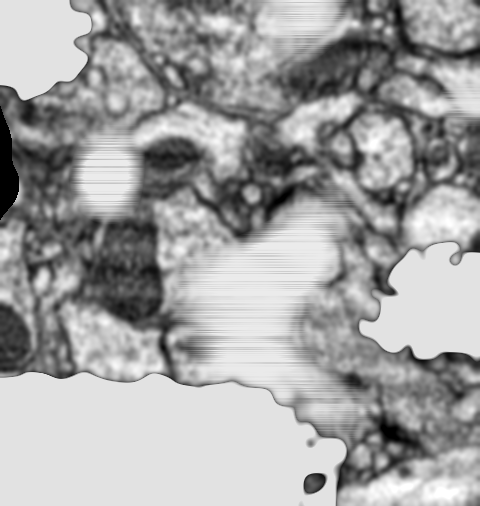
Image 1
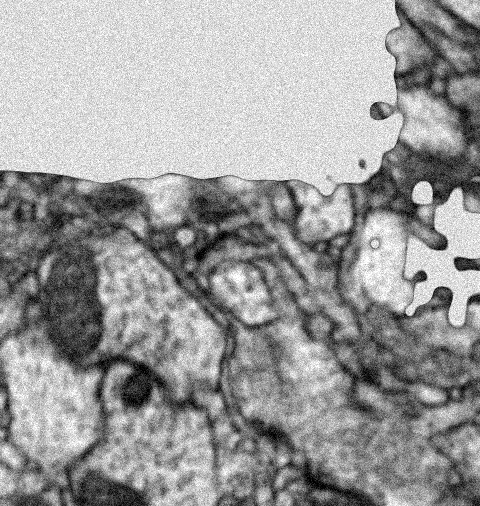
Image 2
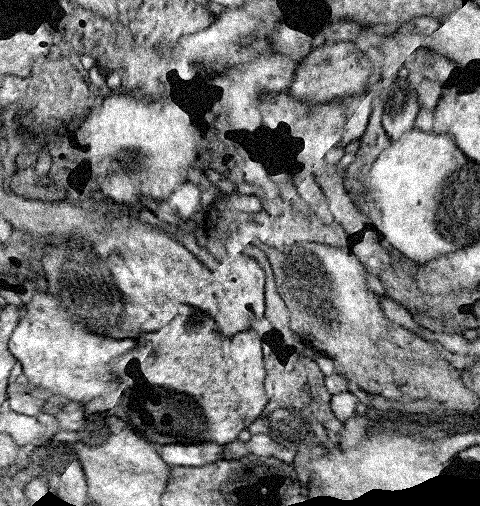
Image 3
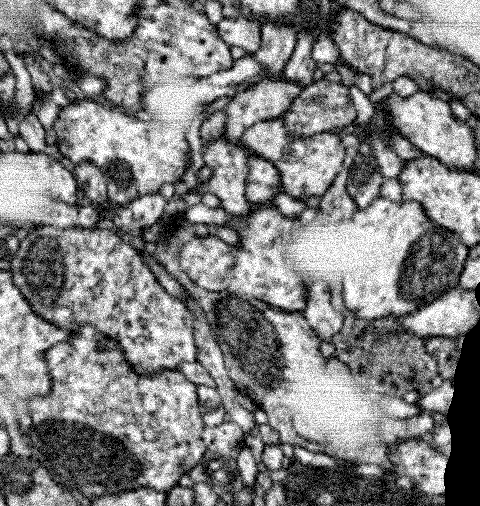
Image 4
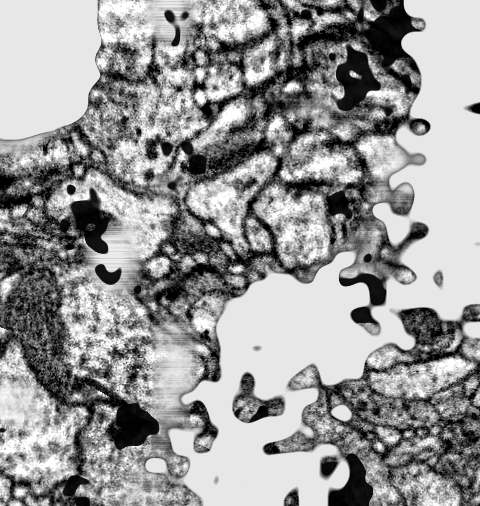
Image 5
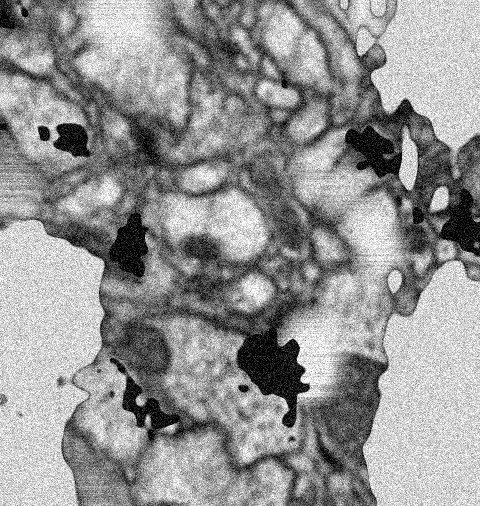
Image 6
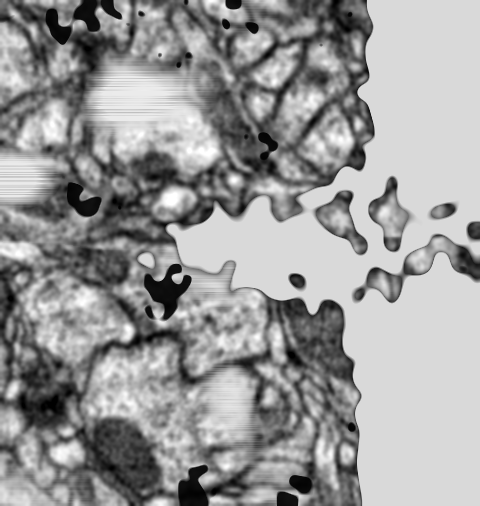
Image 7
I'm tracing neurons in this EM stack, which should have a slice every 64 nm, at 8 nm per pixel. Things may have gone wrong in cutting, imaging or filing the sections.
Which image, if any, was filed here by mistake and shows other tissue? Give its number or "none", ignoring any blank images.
none

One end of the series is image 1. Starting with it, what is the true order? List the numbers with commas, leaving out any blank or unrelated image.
1, 2, 5, 3, 4, 6, 7

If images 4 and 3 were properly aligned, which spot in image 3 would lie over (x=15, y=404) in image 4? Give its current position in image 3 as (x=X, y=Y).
(x=65, y=402)

